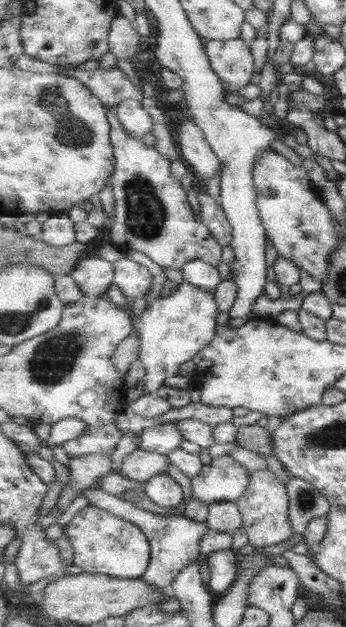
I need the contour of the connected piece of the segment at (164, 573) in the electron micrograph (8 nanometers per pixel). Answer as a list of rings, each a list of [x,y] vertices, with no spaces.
[[[84,489],[81,491],[85,495],[89,504],[110,511],[120,517],[138,525],[143,533],[147,535],[148,542],[151,543],[152,559],[148,566],[147,572],[141,576],[142,579],[150,581],[152,585],[159,588],[160,591],[169,596],[174,580],[180,575],[180,572],[189,566],[189,563],[194,563],[201,553],[200,543],[206,533],[210,531],[208,523],[196,522],[191,518],[186,518],[182,513],[174,515],[164,515],[152,513],[144,509],[138,509],[124,499],[120,499],[117,495],[107,493],[100,489]]]

